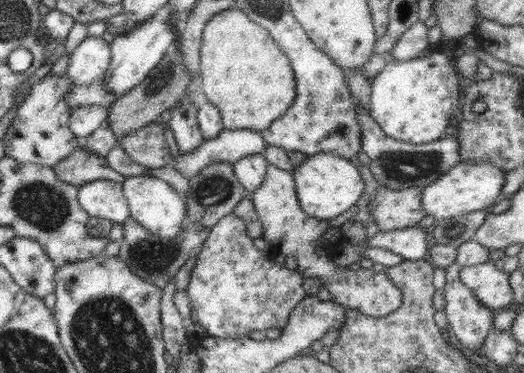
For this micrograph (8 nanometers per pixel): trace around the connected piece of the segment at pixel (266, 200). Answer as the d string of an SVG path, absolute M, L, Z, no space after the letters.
M268 162L266 179L249 196L262 224L263 239L284 255L295 257L297 261L295 270L303 278L320 278L321 285L326 288L329 295L328 299L334 305L340 305L348 310L358 310L374 318L384 318L401 307L402 293L390 281L383 269L363 268L360 265L358 270L351 271L348 270L350 265L344 267L335 265L335 258L330 256L326 244L320 242L320 237L332 227L328 224L330 219L312 217L300 207L292 173L278 169Z

